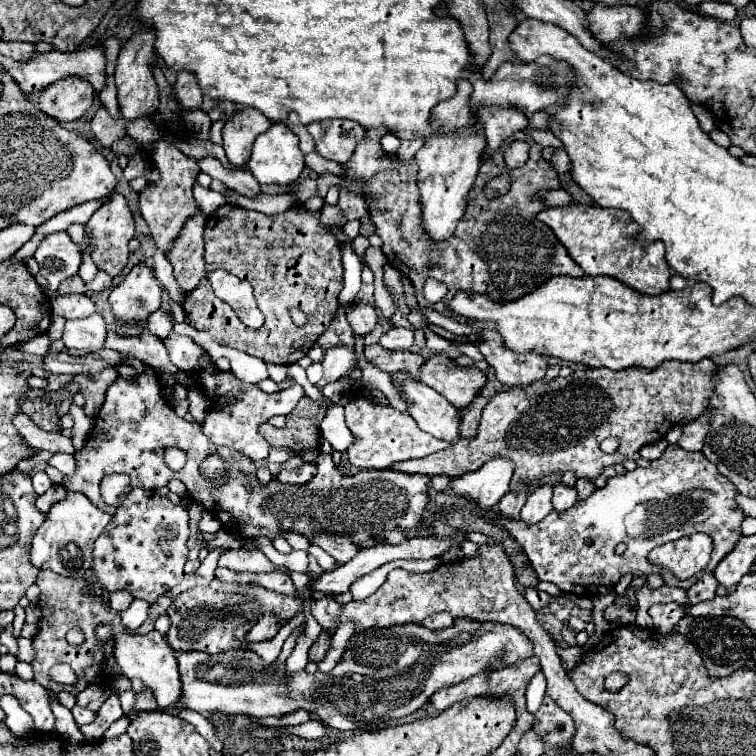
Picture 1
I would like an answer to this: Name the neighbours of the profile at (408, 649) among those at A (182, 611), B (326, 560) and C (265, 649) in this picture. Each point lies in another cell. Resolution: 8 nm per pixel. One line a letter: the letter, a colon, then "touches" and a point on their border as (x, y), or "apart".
A: touches (191, 650)
B: apart
C: touches (259, 658)

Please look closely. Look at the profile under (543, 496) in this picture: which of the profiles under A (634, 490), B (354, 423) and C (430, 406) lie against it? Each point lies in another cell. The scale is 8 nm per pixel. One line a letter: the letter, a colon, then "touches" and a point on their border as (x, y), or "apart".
A: touches (535, 523)
B: apart
C: apart

